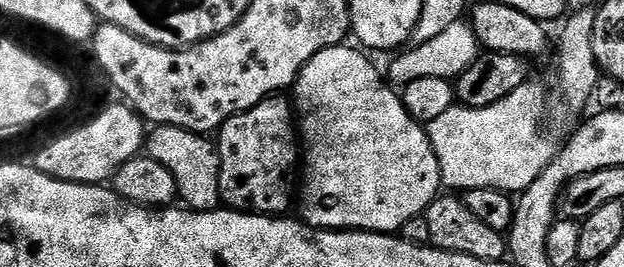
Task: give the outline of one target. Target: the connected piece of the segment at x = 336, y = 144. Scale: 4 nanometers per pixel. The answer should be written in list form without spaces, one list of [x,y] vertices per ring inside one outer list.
[[[342,43],[319,51],[319,55],[312,57],[299,71],[291,90],[291,101],[299,114],[299,129],[303,134],[299,217],[316,229],[352,229],[393,235],[407,219],[422,216],[442,192],[439,159],[429,142],[426,126],[407,111],[398,90],[386,80],[382,70],[380,73],[360,48],[348,49],[347,46]]]

